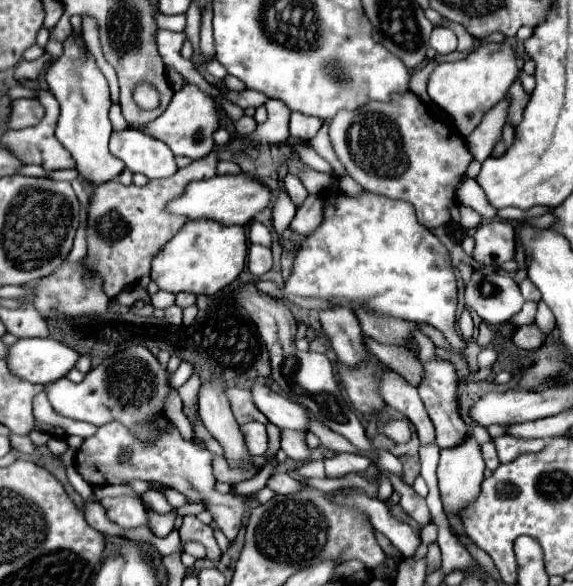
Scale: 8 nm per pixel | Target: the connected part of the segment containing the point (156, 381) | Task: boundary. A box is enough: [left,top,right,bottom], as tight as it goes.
[45,346,169,440]

